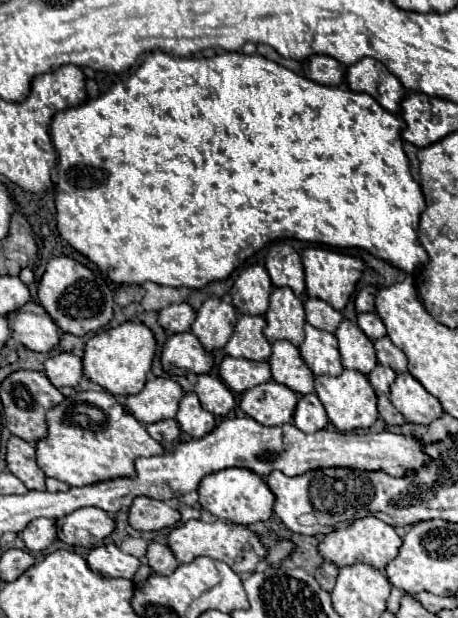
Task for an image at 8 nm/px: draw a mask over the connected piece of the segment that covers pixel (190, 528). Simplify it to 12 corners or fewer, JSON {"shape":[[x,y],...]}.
{"shape":[[186,521],[166,545],[180,563],[204,557],[252,573],[266,557],[244,525]]}

